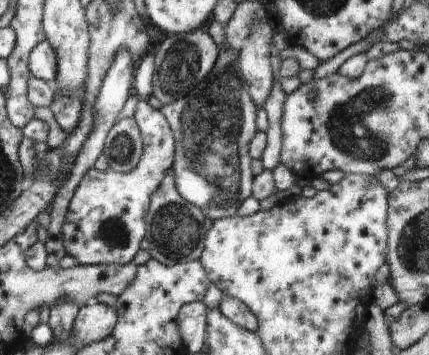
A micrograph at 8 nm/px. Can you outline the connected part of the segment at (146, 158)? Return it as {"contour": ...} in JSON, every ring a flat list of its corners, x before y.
{"contour":[[139,100,136,112,133,115,136,125,143,138,143,152,130,172,116,172,107,169,103,172,92,166,84,174,84,178,74,192,69,203,63,226,64,248,66,255,74,257,79,265,95,266,98,264,129,264,140,251,140,243,146,236,146,214,150,206,150,198,160,188,162,180,166,177,172,166,172,159,175,151,175,141,172,130,160,110,155,110,148,104]]}

